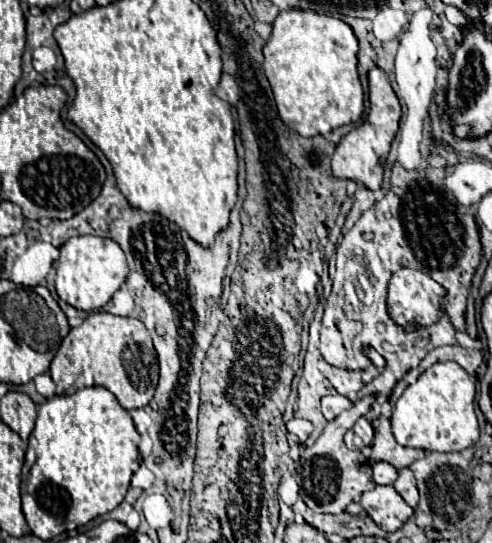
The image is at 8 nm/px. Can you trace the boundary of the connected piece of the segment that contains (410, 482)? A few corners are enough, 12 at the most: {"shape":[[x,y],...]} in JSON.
{"shape":[[409,468],[399,472],[393,488],[415,508],[419,492],[415,476]]}

